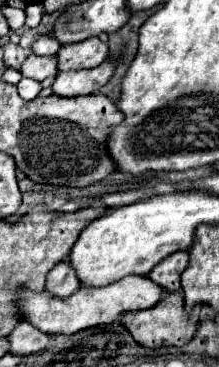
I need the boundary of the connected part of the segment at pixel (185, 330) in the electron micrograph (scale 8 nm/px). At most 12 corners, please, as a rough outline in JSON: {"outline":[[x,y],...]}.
{"outline":[[167,293],[121,323],[149,349],[193,339],[199,309],[183,311],[183,295]]}

